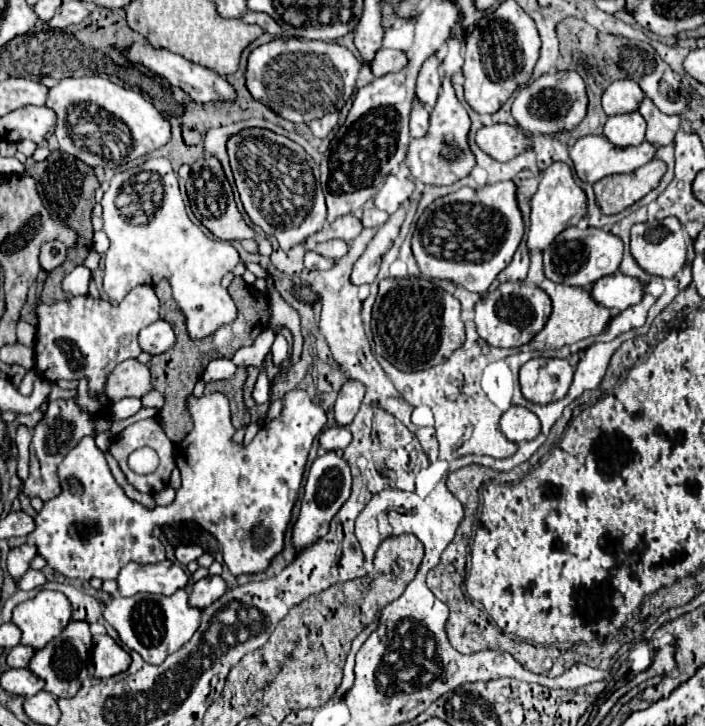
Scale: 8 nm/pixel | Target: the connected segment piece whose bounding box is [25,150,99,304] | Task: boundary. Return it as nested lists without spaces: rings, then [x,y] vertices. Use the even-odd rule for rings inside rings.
[[[51,152],[51,156],[43,162],[35,162],[33,158],[27,158],[25,162],[25,174],[31,176],[37,182],[37,190],[47,206],[47,210],[51,212],[53,220],[59,220],[63,224],[67,224],[71,230],[75,230],[77,234],[77,244],[73,248],[67,248],[67,258],[61,266],[57,266],[55,270],[49,272],[49,278],[45,280],[43,292],[41,292],[41,302],[45,304],[53,304],[57,300],[65,300],[69,294],[63,292],[61,288],[61,280],[79,264],[83,264],[85,256],[91,250],[93,244],[93,228],[91,228],[91,212],[95,206],[95,190],[99,188],[99,182],[93,174],[93,168],[83,164],[81,160],[75,160],[73,156],[67,156],[67,152]]]

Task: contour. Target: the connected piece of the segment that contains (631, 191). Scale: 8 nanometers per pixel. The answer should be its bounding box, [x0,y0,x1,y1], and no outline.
[593,158,667,214]

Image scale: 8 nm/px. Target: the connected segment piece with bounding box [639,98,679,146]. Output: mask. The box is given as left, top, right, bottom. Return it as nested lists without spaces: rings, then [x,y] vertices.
[[[649,98],[641,102],[639,112],[647,120],[647,140],[651,144],[667,146],[673,142],[673,136],[679,130],[679,116],[659,112],[659,108],[655,108],[655,104]]]

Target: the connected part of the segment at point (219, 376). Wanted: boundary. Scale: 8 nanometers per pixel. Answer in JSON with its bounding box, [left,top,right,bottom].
[201,358,237,384]

